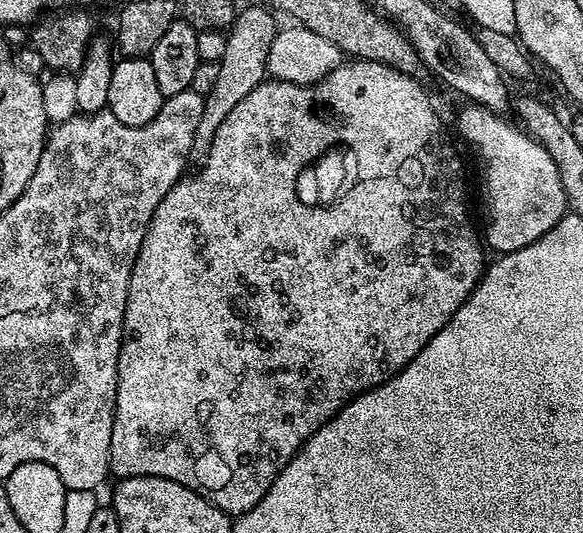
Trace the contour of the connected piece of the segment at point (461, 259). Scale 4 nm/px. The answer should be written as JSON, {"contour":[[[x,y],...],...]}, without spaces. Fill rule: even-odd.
{"contour":[[[360,59],[346,60],[332,69],[322,81],[316,81],[313,85],[296,85],[290,81],[266,79],[259,87],[255,87],[255,91],[251,91],[251,95],[247,95],[247,99],[243,99],[243,103],[235,107],[235,111],[231,111],[231,115],[227,115],[227,119],[223,119],[219,131],[215,131],[215,139],[204,154],[205,166],[194,177],[182,176],[171,187],[171,191],[167,191],[167,195],[153,212],[153,218],[145,232],[145,238],[139,247],[139,255],[133,264],[127,291],[125,334],[121,340],[120,355],[117,360],[116,415],[112,425],[109,452],[110,472],[116,478],[167,478],[175,483],[183,483],[189,489],[202,494],[216,509],[222,509],[230,515],[251,511],[251,507],[255,507],[255,503],[259,503],[259,499],[267,495],[271,483],[279,476],[289,459],[301,450],[306,439],[319,426],[326,425],[348,401],[368,389],[382,385],[388,377],[394,377],[404,365],[411,363],[411,359],[415,359],[415,355],[419,355],[419,351],[427,347],[429,340],[453,318],[455,311],[459,311],[461,304],[473,293],[474,287],[481,282],[481,275],[487,268],[487,260],[485,261],[487,249],[479,236],[478,226],[476,229],[472,219],[469,218],[469,205],[465,202],[465,165],[461,162],[456,147],[449,142],[432,99],[425,94],[424,87],[417,80],[416,76],[400,73],[389,65]]]}

